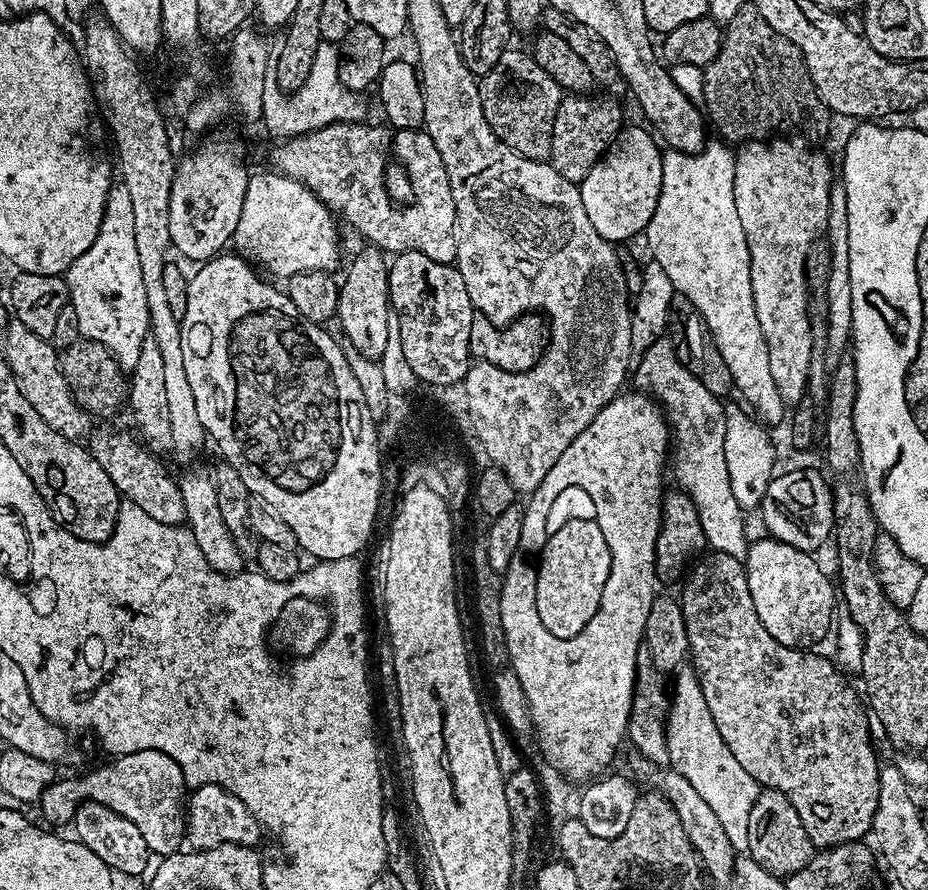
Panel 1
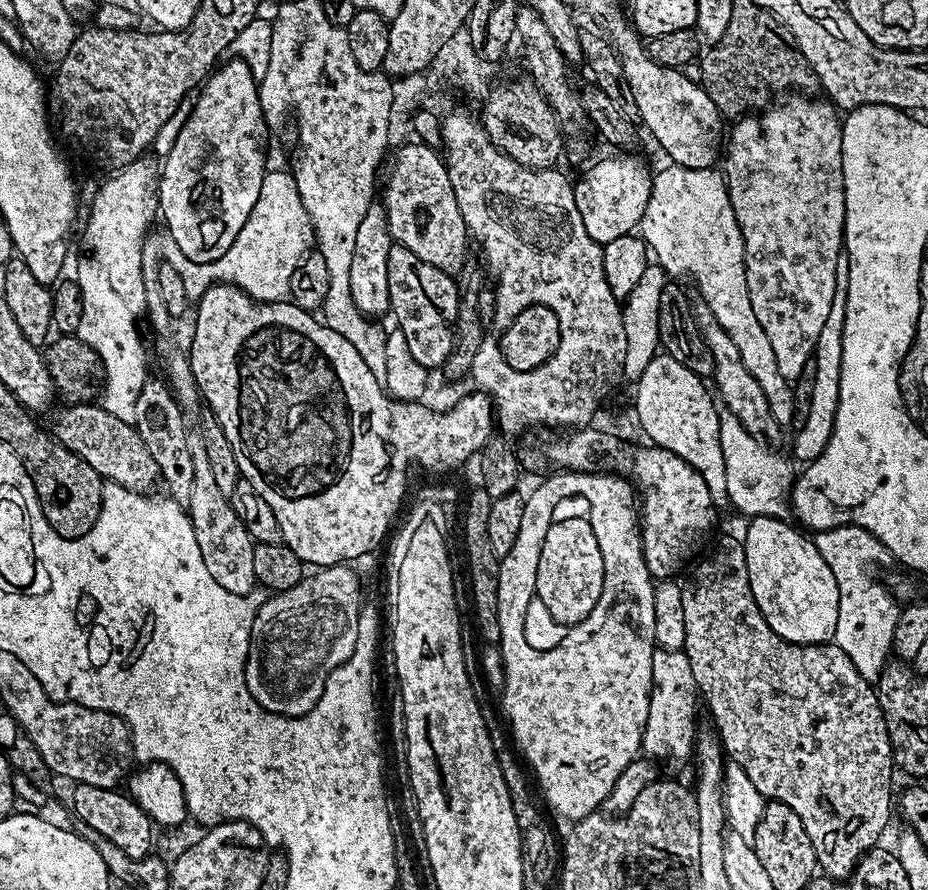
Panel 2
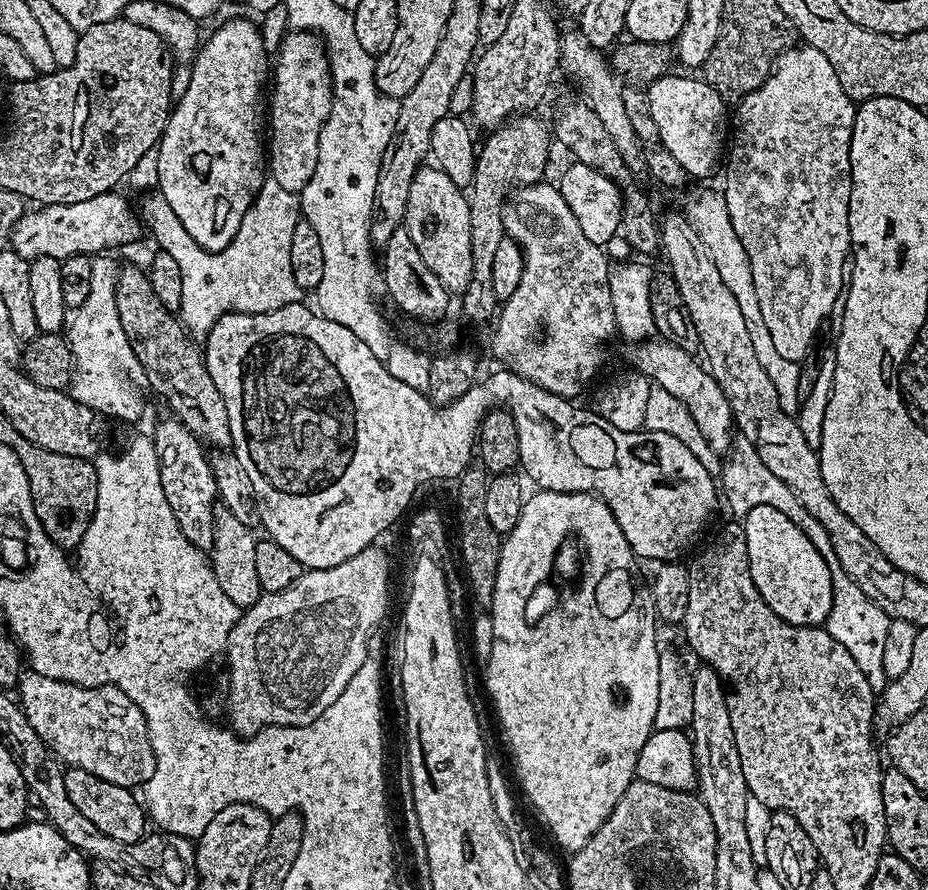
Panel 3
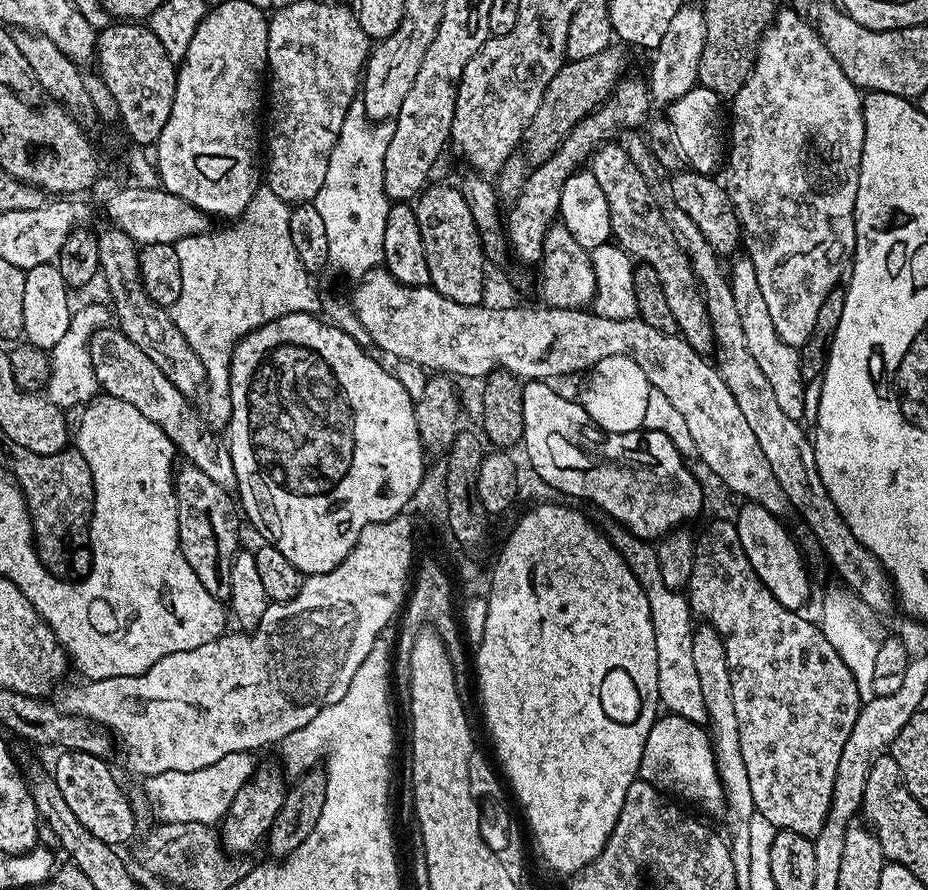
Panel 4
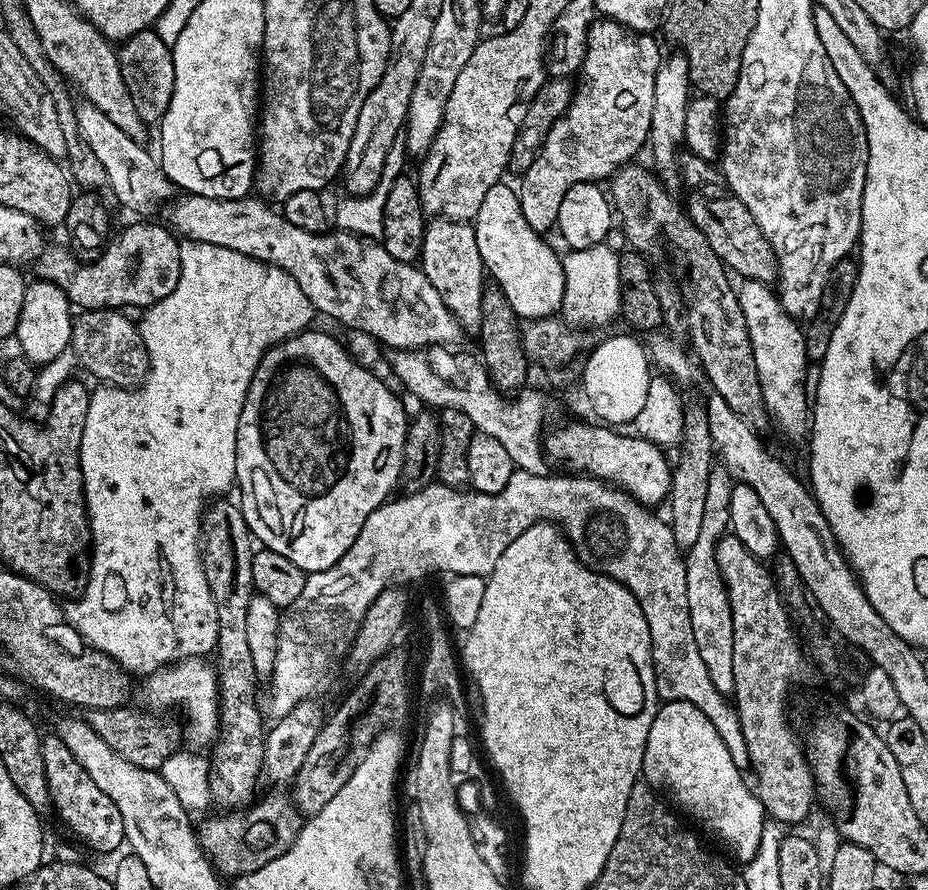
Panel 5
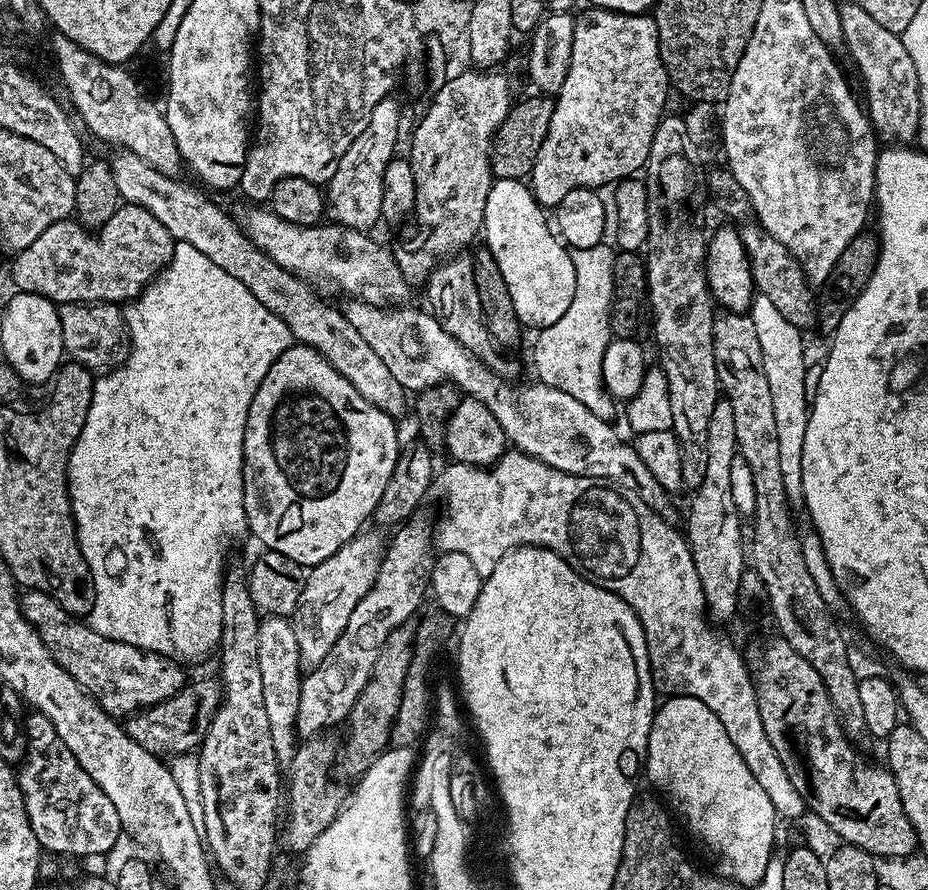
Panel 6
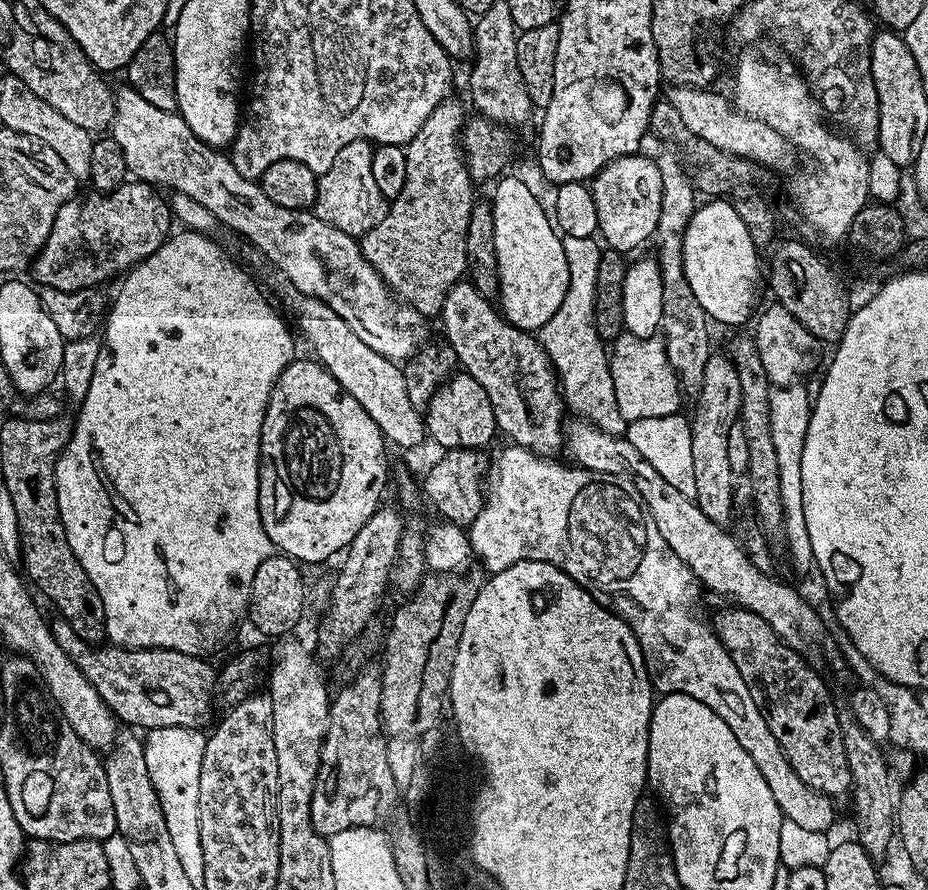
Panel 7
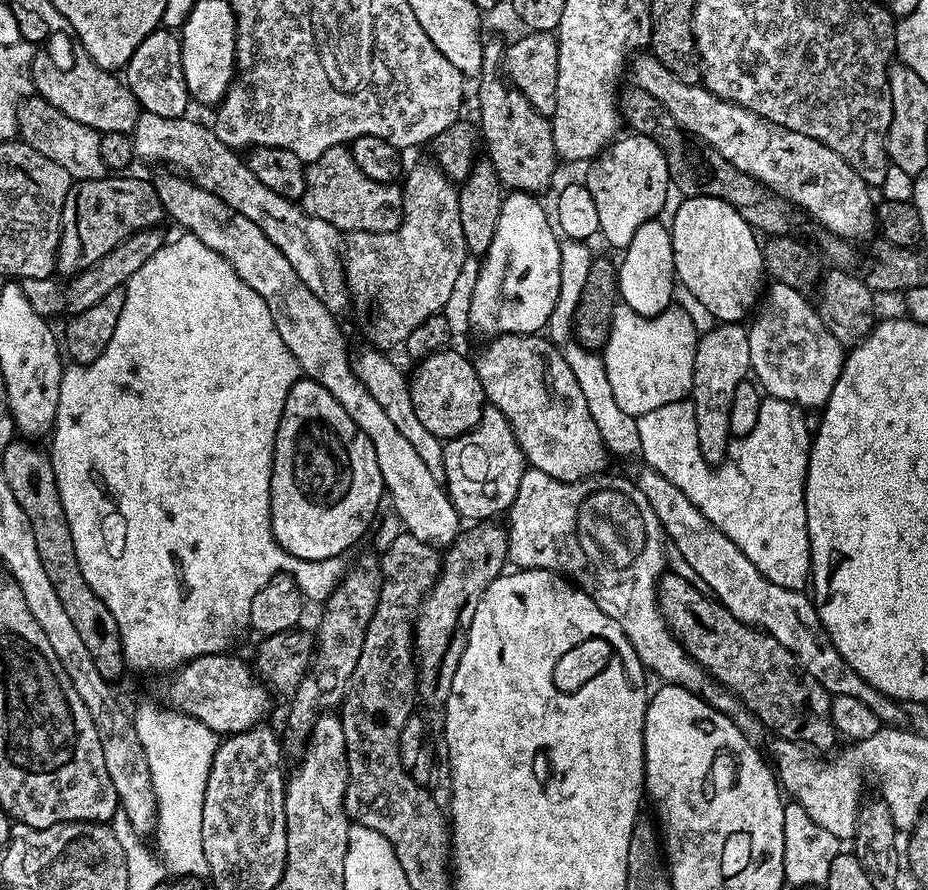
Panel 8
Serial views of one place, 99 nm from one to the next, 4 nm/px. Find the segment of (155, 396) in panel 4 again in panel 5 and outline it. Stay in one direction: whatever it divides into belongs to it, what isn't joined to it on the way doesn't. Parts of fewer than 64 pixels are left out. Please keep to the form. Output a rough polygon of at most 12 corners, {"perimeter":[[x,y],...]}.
{"perimeter":[[81,311],[79,367],[118,388],[139,385],[148,352],[123,311]]}

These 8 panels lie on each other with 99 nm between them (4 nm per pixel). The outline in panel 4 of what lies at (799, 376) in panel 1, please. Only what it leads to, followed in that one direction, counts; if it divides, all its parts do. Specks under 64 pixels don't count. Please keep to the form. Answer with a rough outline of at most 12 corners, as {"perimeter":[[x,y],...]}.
{"perimeter":[[791,6],[724,189],[799,350],[856,246],[861,89]]}

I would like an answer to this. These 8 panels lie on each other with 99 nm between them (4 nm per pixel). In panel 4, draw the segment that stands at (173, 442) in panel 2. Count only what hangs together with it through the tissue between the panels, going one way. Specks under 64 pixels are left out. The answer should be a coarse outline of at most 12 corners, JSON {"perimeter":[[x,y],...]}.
{"perimeter":[[183,463],[173,475],[179,548],[227,601],[240,551],[233,495]]}

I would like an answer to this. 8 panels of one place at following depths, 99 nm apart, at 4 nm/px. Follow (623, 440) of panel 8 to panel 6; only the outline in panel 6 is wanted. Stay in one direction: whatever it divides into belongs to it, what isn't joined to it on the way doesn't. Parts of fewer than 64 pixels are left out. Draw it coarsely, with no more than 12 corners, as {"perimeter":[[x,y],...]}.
{"perimeter":[[571,249],[574,299],[535,333],[535,379],[615,421],[603,382],[616,252]]}

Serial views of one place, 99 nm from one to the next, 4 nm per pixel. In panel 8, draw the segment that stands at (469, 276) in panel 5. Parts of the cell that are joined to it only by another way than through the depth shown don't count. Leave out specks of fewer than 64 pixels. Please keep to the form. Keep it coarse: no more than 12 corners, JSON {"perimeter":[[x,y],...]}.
{"perimeter":[[498,335],[474,356],[527,463],[566,482],[610,453],[563,351]]}

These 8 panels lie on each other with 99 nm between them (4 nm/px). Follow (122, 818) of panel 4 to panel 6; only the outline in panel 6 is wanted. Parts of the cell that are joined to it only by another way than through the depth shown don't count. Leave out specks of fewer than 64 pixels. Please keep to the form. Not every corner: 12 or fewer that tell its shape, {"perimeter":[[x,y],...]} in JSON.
{"perimeter":[[45,716],[18,768],[45,853],[108,854],[118,810]]}

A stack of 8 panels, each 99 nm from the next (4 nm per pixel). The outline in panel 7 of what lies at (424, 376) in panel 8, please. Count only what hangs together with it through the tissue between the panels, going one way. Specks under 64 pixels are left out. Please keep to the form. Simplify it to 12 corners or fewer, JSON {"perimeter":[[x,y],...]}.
{"perimeter":[[460,370],[423,413],[441,449],[498,436],[486,390]]}

